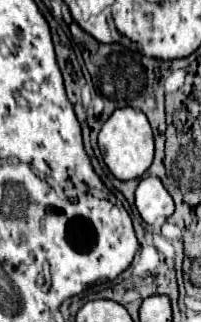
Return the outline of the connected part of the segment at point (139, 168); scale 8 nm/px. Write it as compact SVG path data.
M129 106L115 110L99 132L99 152L101 152L103 162L107 164L109 172L117 180L141 178L147 172L147 168L151 166L153 152L155 152L153 132L151 132L147 116L141 110L133 110Z

